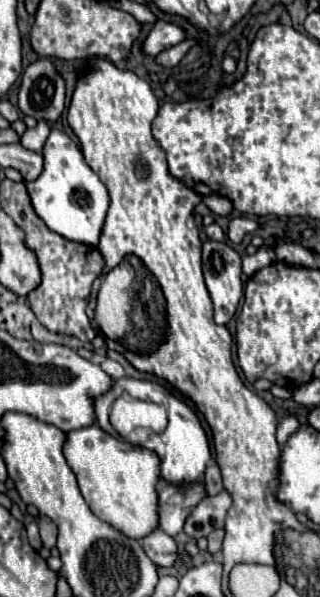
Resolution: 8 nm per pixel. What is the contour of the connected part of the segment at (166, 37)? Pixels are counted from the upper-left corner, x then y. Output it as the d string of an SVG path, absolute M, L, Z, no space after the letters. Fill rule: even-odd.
M157 22L153 26L153 30L147 34L147 38L143 40L141 52L147 56L157 56L159 52L163 52L183 40L185 40L185 32L179 26L169 24L169 22Z

